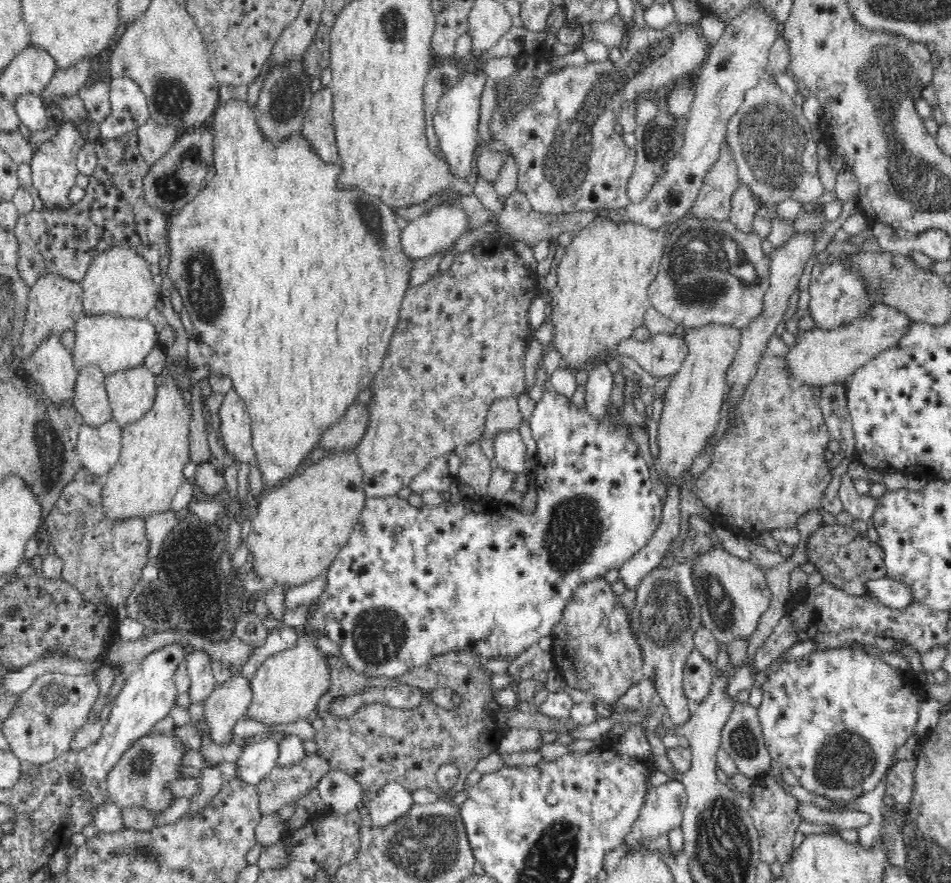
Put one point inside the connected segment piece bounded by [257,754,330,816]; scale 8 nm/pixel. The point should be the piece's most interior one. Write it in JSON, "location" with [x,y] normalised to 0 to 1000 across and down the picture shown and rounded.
{"location":[297,890]}

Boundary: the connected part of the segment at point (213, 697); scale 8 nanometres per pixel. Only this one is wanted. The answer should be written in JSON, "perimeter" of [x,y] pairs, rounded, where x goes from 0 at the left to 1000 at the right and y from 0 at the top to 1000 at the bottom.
{"perimeter":[[[253,763],[244,768],[241,772],[229,775],[213,797],[215,840],[223,840],[231,845],[244,843],[246,836],[248,836],[245,830],[246,821],[254,811],[260,811],[265,788],[262,770],[256,768]]]}

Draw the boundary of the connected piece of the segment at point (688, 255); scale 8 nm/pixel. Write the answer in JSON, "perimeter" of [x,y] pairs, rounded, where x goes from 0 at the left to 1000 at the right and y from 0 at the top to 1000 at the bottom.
{"perimeter":[[[728,245],[715,248],[711,253],[711,259],[699,272],[693,307],[681,325],[686,347],[696,358],[719,371],[755,366],[783,373],[801,353],[803,334],[809,324],[809,294],[803,290],[799,276],[795,263],[780,264],[768,249],[734,250]]]}

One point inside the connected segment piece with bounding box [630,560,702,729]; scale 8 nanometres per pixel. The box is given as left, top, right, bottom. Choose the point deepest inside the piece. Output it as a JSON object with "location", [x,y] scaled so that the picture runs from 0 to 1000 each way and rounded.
{"location":[701,695]}

